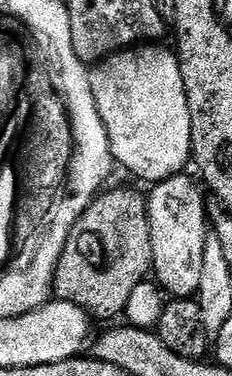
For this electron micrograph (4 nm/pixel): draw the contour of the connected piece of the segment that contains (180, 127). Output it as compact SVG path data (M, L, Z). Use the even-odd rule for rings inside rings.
M154 44L121 50L97 63L88 79L110 140L113 161L155 184L183 173L191 161L191 122L179 55Z

